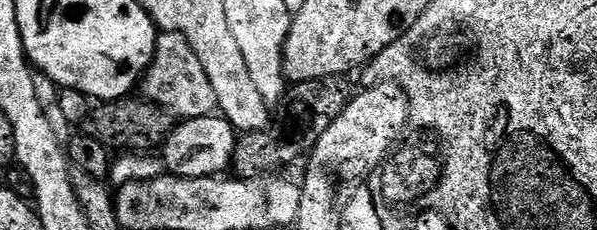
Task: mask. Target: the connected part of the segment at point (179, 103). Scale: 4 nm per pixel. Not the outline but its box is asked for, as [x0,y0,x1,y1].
[139,30,218,120]

